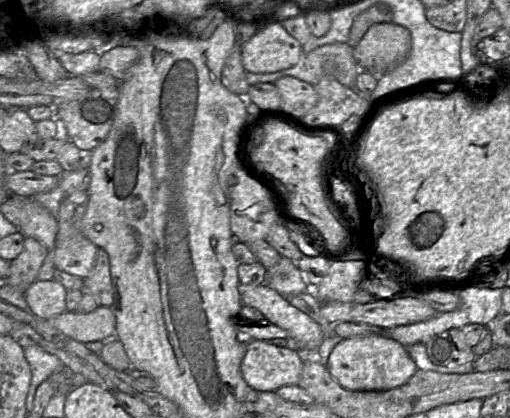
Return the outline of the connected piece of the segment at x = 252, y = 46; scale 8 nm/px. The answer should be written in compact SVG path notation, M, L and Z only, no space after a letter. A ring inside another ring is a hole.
M261 21L257 32L241 48L241 63L246 72L274 73L296 65L301 54L302 46L280 22Z

